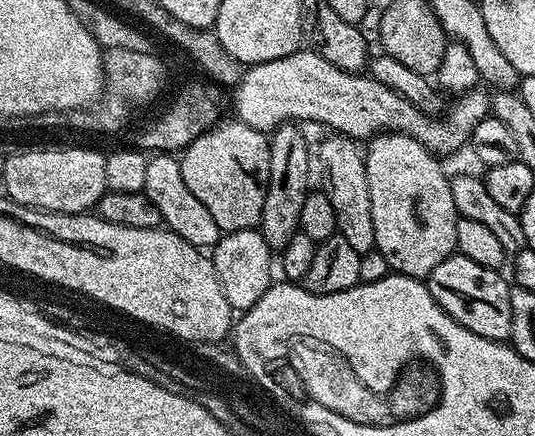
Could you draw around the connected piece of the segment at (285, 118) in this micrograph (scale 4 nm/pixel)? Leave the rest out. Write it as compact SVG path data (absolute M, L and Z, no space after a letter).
M300 47L295 53L250 66L244 72L243 78L233 89L234 116L266 134L278 129L280 125L303 121L332 125L331 129L336 134L354 139L370 139L384 131L397 133L399 115L387 115L387 105L357 105L357 99L343 99L343 103L339 103L339 95L347 97L347 93L353 91L351 83L341 81L343 79L339 69L333 67L329 59L321 59L321 55L313 50Z

